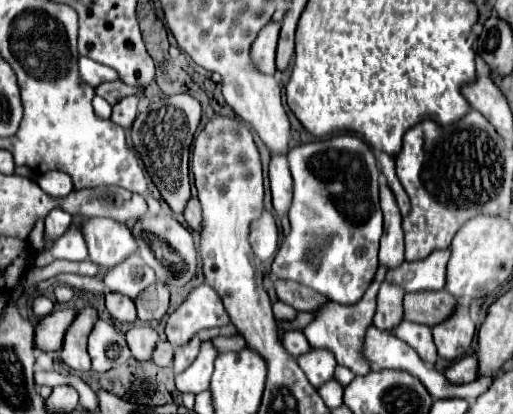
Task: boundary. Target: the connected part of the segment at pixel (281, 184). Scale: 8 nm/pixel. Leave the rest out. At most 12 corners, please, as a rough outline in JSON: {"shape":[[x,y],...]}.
{"shape":[[271,157],[269,183],[277,219],[293,199],[285,157]]}

